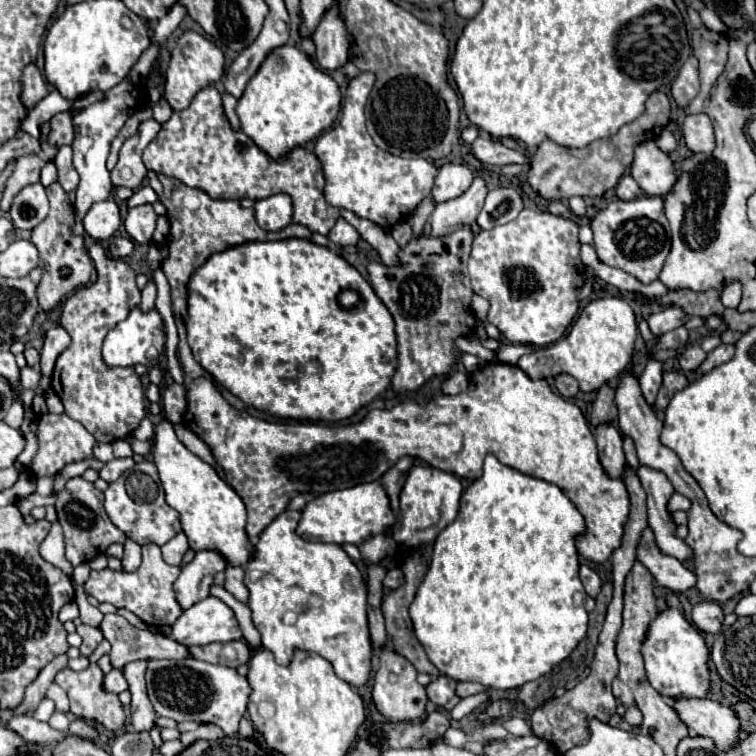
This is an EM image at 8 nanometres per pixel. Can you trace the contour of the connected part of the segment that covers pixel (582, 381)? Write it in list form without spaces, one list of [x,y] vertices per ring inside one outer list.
[[[600,298],[590,302],[580,312],[568,336],[548,348],[522,356],[518,360],[518,368],[522,368],[532,380],[554,378],[566,372],[578,380],[582,392],[592,392],[604,384],[610,384],[632,362],[636,336],[638,326],[632,308],[622,298]]]

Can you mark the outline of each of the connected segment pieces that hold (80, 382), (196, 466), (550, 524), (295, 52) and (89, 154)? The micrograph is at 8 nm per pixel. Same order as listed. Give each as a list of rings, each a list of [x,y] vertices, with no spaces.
[[[98,242],[88,248],[88,253],[91,259],[96,262],[98,280],[94,284],[80,286],[72,296],[68,296],[68,300],[66,300],[66,304],[62,308],[60,324],[70,334],[72,344],[56,360],[56,368],[54,368],[54,374],[52,374],[52,388],[60,396],[64,408],[66,408],[66,414],[72,420],[78,420],[98,442],[114,442],[114,440],[126,438],[130,432],[134,432],[138,428],[138,424],[142,422],[142,418],[146,416],[144,390],[142,390],[140,376],[134,372],[134,368],[108,368],[102,362],[100,346],[102,346],[104,336],[118,322],[122,322],[133,307],[140,304],[141,292],[136,288],[136,274],[126,262],[110,258],[106,254],[106,250]]]
[[[166,418],[156,426],[152,458],[166,492],[166,502],[180,514],[180,524],[184,534],[188,536],[190,548],[194,552],[206,548],[218,550],[228,560],[228,564],[234,566],[246,564],[252,556],[252,548],[244,532],[246,506],[242,498],[236,494],[236,490],[232,490],[226,484],[226,480],[220,478],[214,466],[192,454],[176,438],[174,426]]]
[[[492,454],[484,460],[484,472],[478,480],[474,480],[460,498],[460,510],[452,524],[448,524],[434,542],[432,562],[428,572],[422,578],[422,584],[416,590],[414,602],[410,606],[410,618],[414,624],[414,634],[418,642],[424,646],[430,662],[444,674],[450,676],[456,682],[478,682],[488,690],[510,690],[520,688],[524,682],[536,680],[542,674],[550,672],[556,664],[560,664],[564,658],[570,656],[570,652],[576,648],[576,644],[584,638],[588,628],[588,612],[586,612],[586,592],[582,588],[582,582],[578,578],[578,552],[574,546],[574,538],[584,532],[584,518],[576,510],[576,506],[564,496],[564,492],[540,478],[522,474],[510,466],[504,466],[498,462]]]
[[[294,44],[272,50],[250,78],[242,98],[238,100],[238,116],[242,132],[248,134],[266,154],[280,160],[296,146],[318,138],[328,130],[340,112],[340,88],[336,80],[320,70],[306,52]]]
[[[124,78],[120,84],[116,84],[114,88],[104,92],[104,100],[98,100],[90,106],[86,106],[84,110],[80,110],[78,114],[72,116],[74,122],[74,168],[80,174],[80,184],[76,188],[76,200],[74,200],[74,208],[76,208],[76,226],[72,228],[74,234],[84,234],[82,228],[82,216],[86,214],[86,210],[100,200],[106,200],[114,186],[110,180],[110,170],[106,168],[106,158],[110,152],[110,142],[114,140],[114,136],[118,134],[118,130],[124,126],[124,122],[140,108],[146,106],[146,92],[144,88],[136,86],[130,78]]]

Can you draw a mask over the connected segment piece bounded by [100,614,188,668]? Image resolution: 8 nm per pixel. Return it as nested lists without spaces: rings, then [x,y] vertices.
[[[106,614],[100,630],[104,638],[112,644],[110,660],[114,668],[122,668],[124,664],[144,658],[186,658],[188,650],[184,644],[150,630],[134,628],[120,614]]]

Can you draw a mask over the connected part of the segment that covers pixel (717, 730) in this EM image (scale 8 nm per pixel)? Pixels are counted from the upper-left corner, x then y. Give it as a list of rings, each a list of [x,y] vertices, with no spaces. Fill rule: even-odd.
[[[676,698],[674,710],[688,726],[691,737],[708,736],[720,750],[726,750],[738,742],[740,720],[728,706],[708,698]]]

